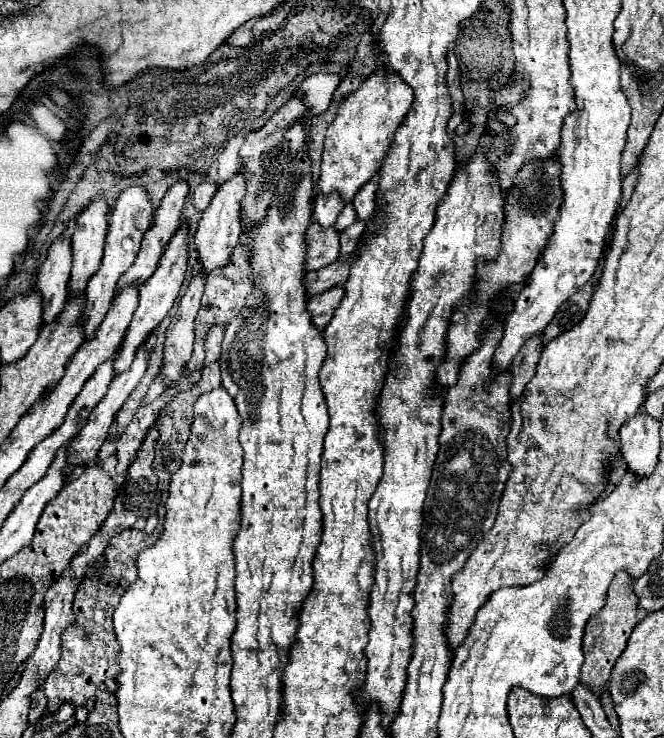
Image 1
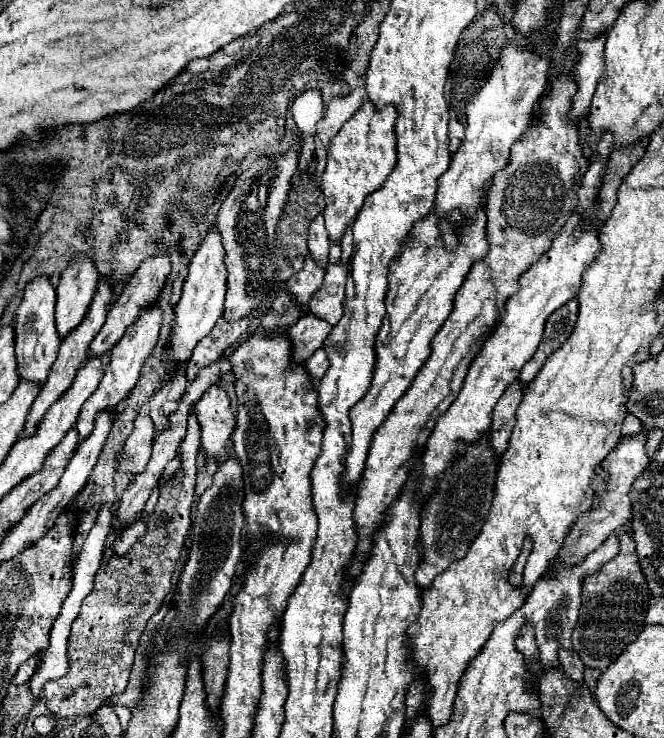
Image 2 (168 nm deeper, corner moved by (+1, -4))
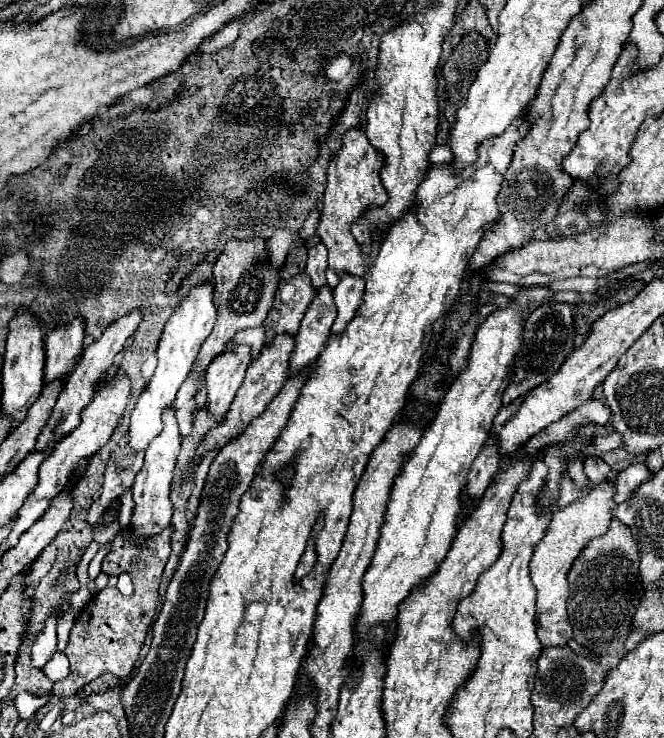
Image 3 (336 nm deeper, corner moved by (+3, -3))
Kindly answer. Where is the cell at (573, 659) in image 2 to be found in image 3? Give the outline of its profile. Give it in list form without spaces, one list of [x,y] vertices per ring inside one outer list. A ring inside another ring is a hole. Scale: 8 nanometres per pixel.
[[[602,481],[590,489],[586,497],[568,505],[566,509],[558,511],[550,521],[550,527],[542,541],[538,543],[532,561],[529,564],[530,579],[536,587],[536,633],[542,645],[566,645],[572,639],[572,625],[568,623],[566,613],[566,599],[568,599],[568,579],[566,573],[574,563],[574,557],[582,551],[582,547],[606,533],[612,521],[612,509],[616,503],[612,501],[614,487],[608,481]]]

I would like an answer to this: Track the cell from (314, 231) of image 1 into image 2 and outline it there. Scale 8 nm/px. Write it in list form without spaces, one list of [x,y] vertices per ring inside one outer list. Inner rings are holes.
[[[308,254],[304,258],[304,268],[286,280],[288,290],[294,294],[294,298],[298,300],[300,306],[306,306],[308,300],[312,298],[312,294],[322,286],[324,274],[326,274],[326,270],[320,264],[316,264],[316,260]]]

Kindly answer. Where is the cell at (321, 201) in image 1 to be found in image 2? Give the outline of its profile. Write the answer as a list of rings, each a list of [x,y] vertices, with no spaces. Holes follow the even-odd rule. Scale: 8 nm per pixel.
[[[318,214],[312,224],[310,224],[310,236],[308,236],[308,248],[312,258],[320,264],[320,266],[328,266],[328,232],[324,228],[324,218],[322,214]]]

